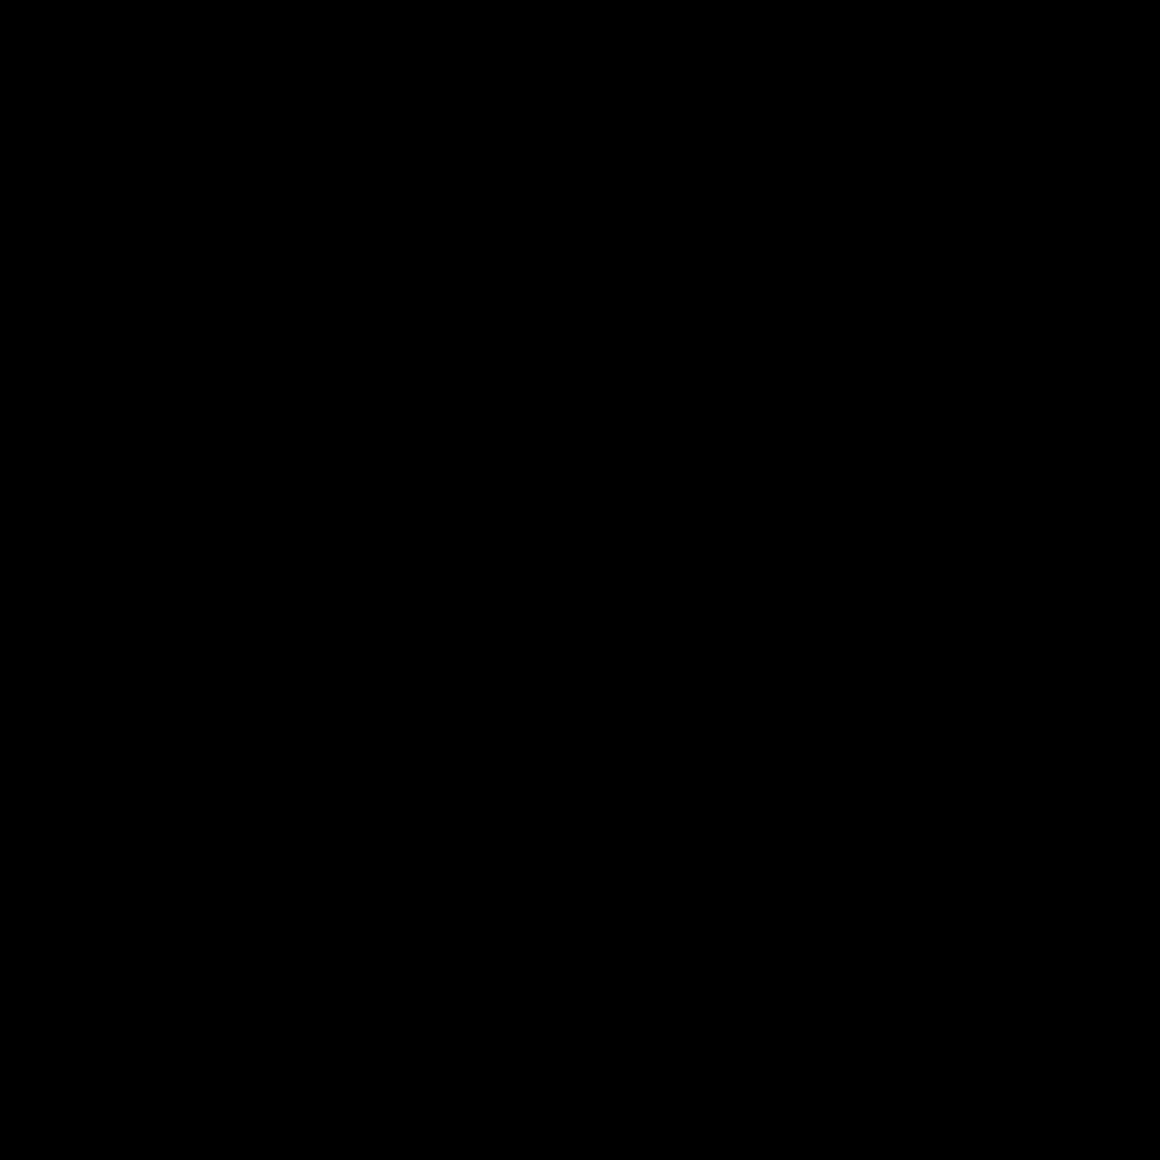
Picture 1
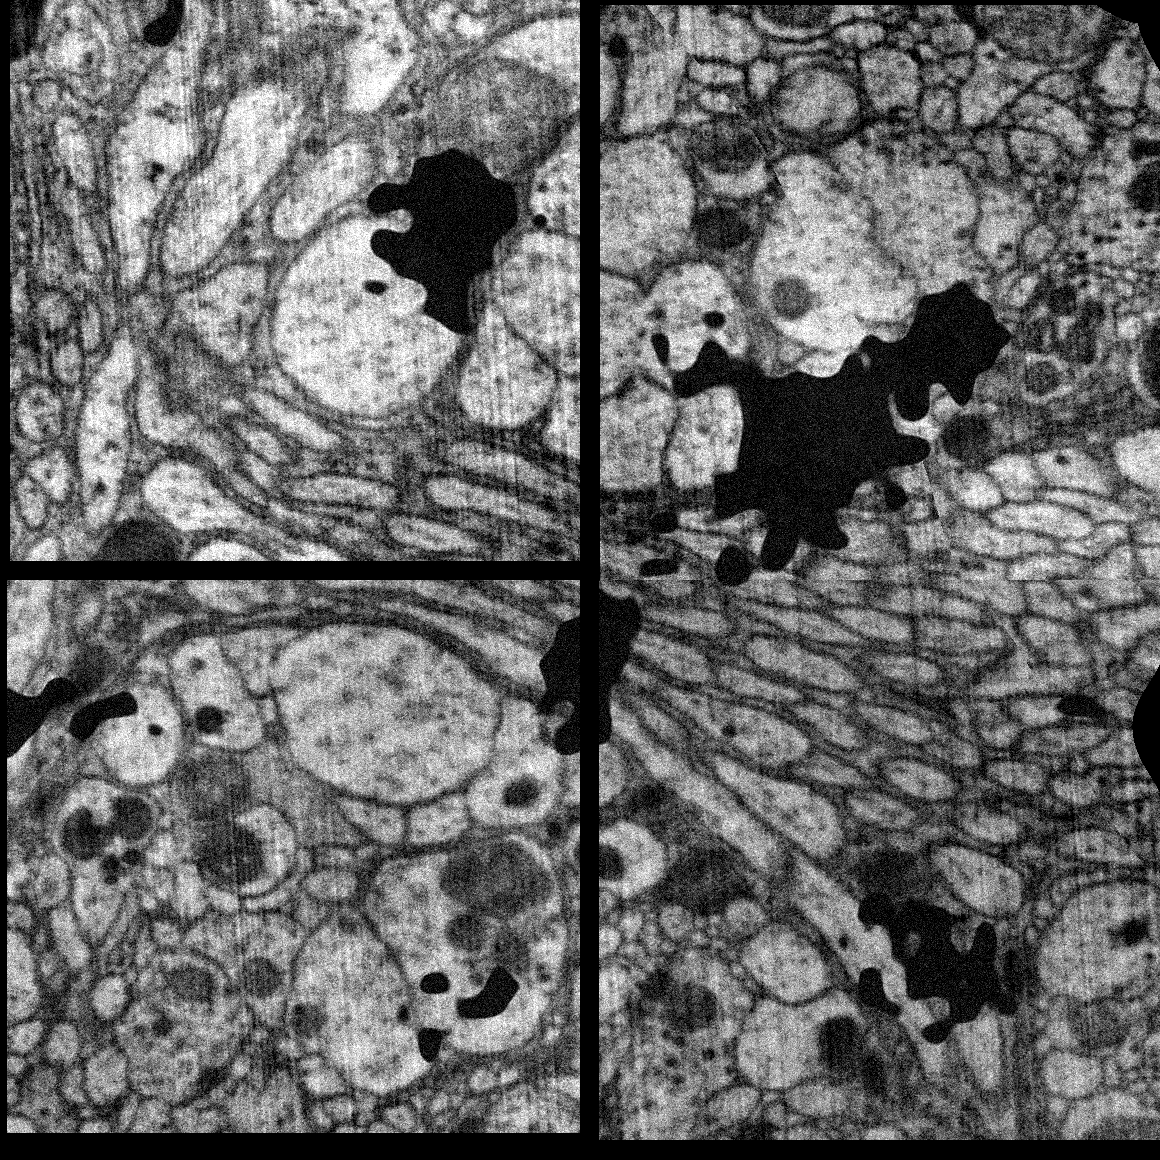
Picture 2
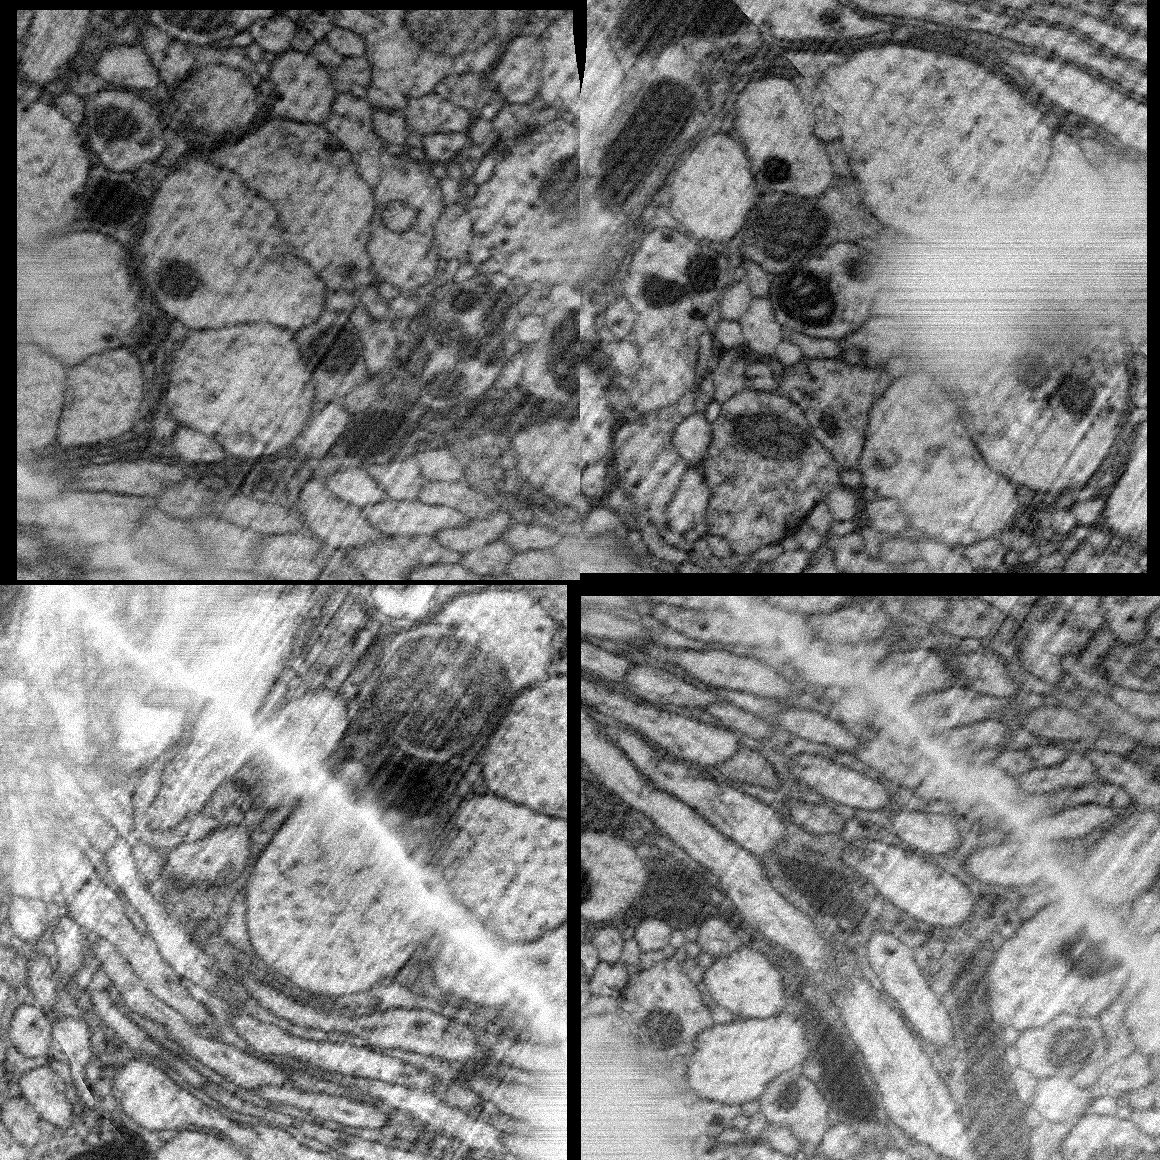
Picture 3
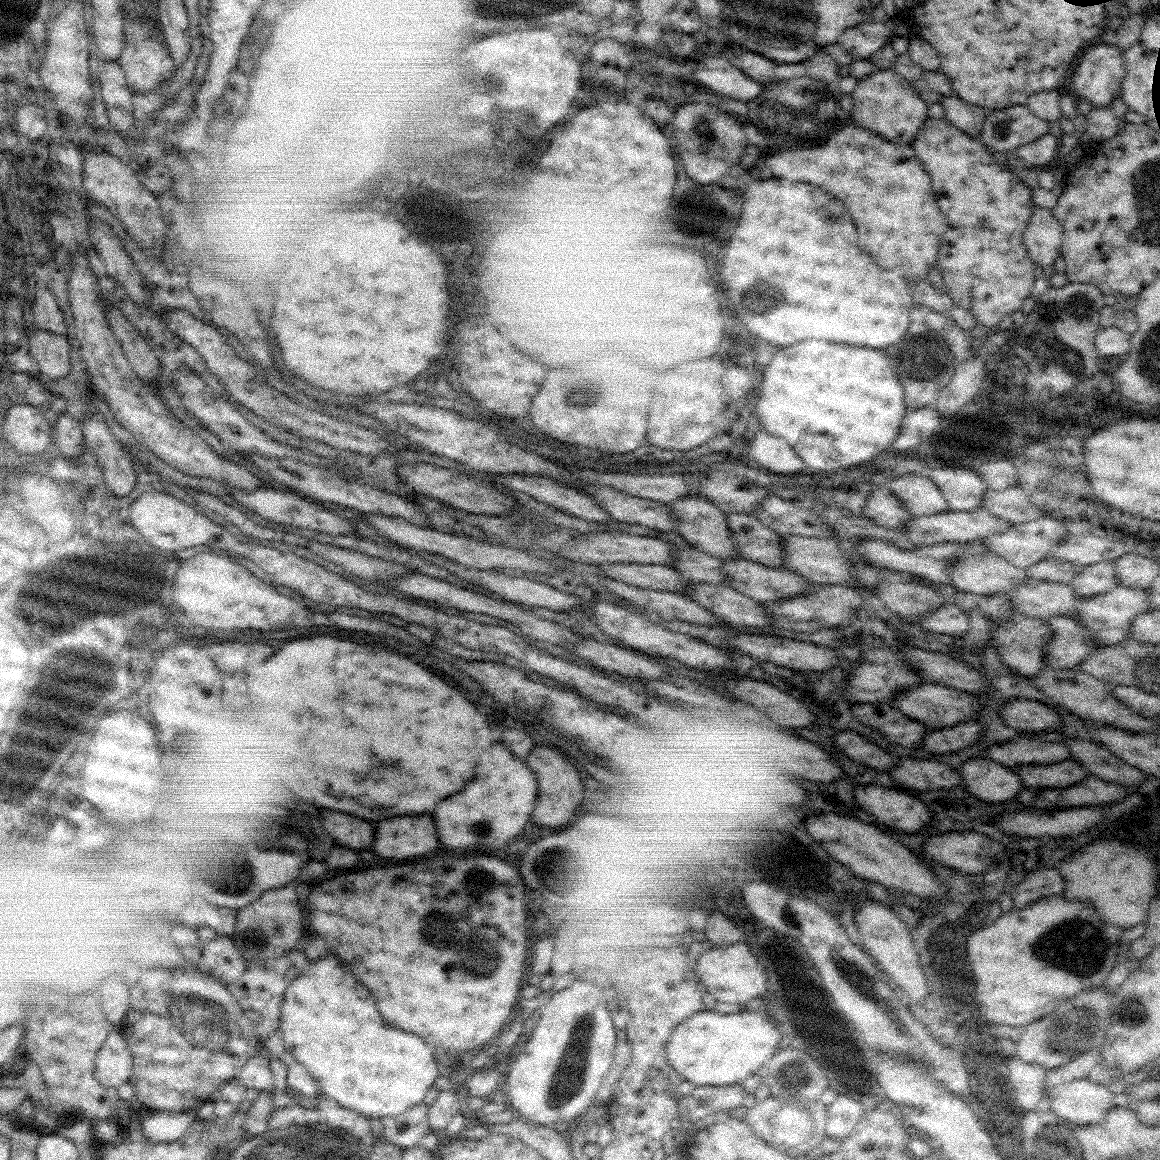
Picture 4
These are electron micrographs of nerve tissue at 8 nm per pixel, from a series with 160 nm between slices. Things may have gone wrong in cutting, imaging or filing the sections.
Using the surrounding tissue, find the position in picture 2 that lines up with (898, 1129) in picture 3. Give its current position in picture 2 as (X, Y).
(926, 1109)

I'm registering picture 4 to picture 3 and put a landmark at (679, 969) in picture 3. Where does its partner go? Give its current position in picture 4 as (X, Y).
(680, 956)

